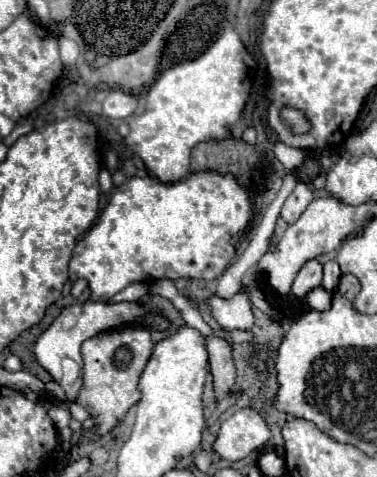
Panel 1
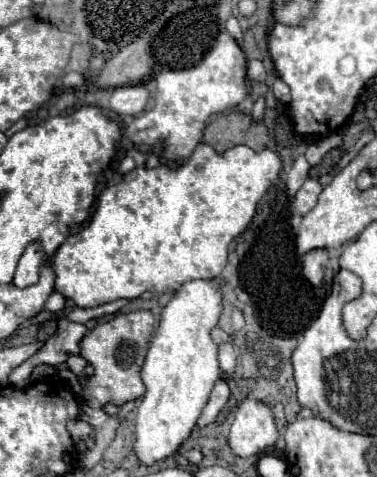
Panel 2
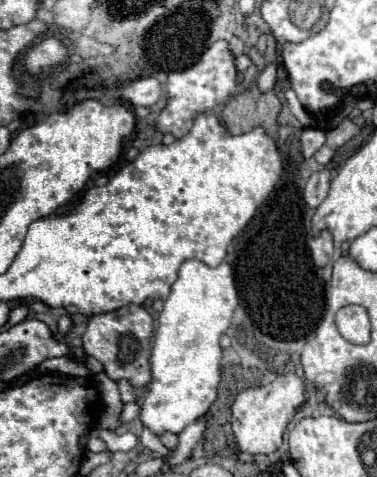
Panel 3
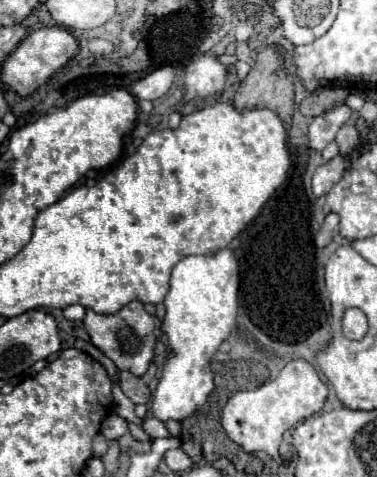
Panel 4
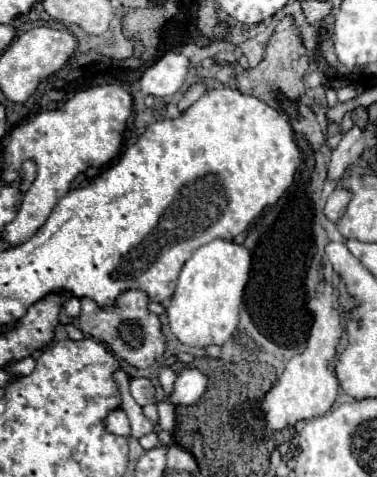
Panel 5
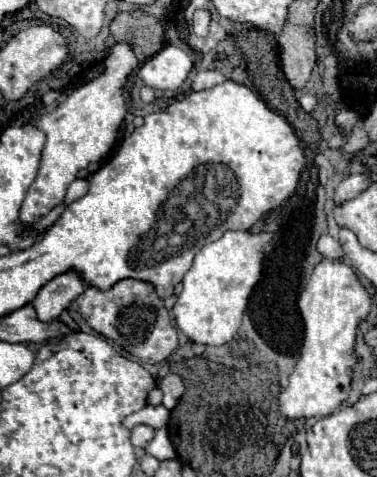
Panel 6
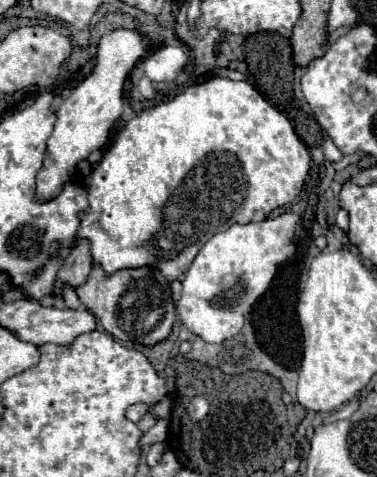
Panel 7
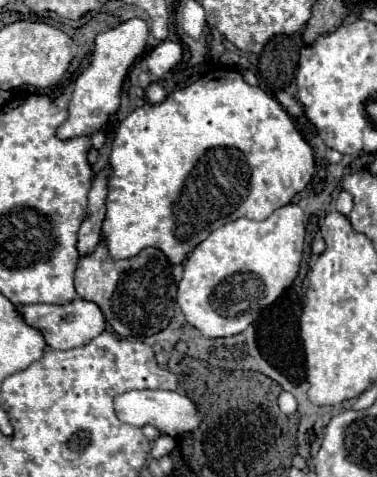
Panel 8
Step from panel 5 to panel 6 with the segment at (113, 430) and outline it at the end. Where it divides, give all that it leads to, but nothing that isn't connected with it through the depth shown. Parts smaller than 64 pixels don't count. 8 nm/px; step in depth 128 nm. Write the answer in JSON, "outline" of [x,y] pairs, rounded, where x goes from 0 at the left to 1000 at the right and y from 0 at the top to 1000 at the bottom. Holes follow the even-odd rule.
{"outline":[[[382,851],[371,864],[355,864],[324,881],[324,893],[350,901],[361,889],[393,889],[403,897],[430,897],[446,889],[451,864],[435,851]]]}

